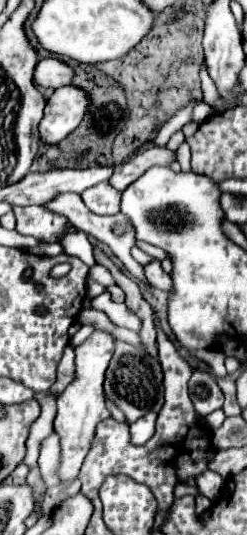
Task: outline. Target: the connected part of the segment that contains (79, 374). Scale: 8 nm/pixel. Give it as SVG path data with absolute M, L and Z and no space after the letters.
M94 331L82 345L76 347L76 377L74 381L62 391L62 397L58 399L58 413L54 419L54 429L60 437L60 465L56 469L56 475L60 479L60 485L68 485L78 477L78 471L84 463L86 453L90 451L94 429L96 425L110 417L106 403L104 403L104 371L108 369L110 357L114 355L114 343L116 339L108 331Z

